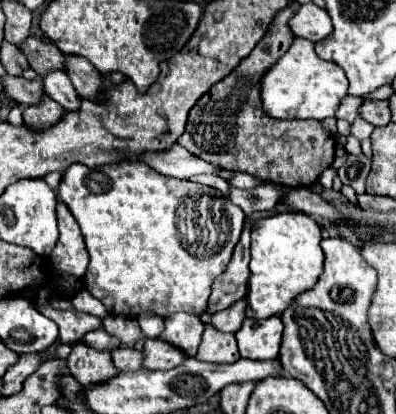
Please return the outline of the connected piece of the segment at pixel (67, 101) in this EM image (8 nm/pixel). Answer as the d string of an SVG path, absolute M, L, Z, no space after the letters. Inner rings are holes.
M51 71L45 79L45 93L57 101L67 113L77 113L81 107L81 99L73 87L73 83L69 81L69 77L63 71Z

